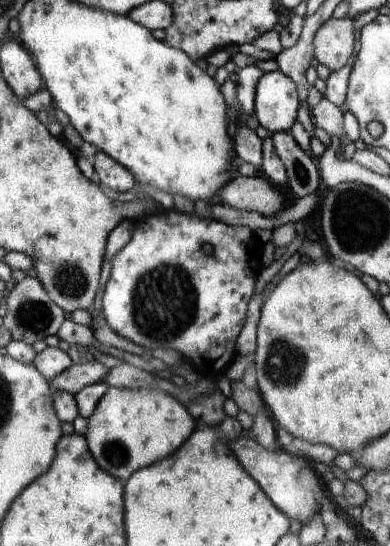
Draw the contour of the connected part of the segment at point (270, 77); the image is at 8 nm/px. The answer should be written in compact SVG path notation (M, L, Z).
M279 69L263 73L256 86L254 114L269 132L290 130L296 121L300 98L293 80Z

